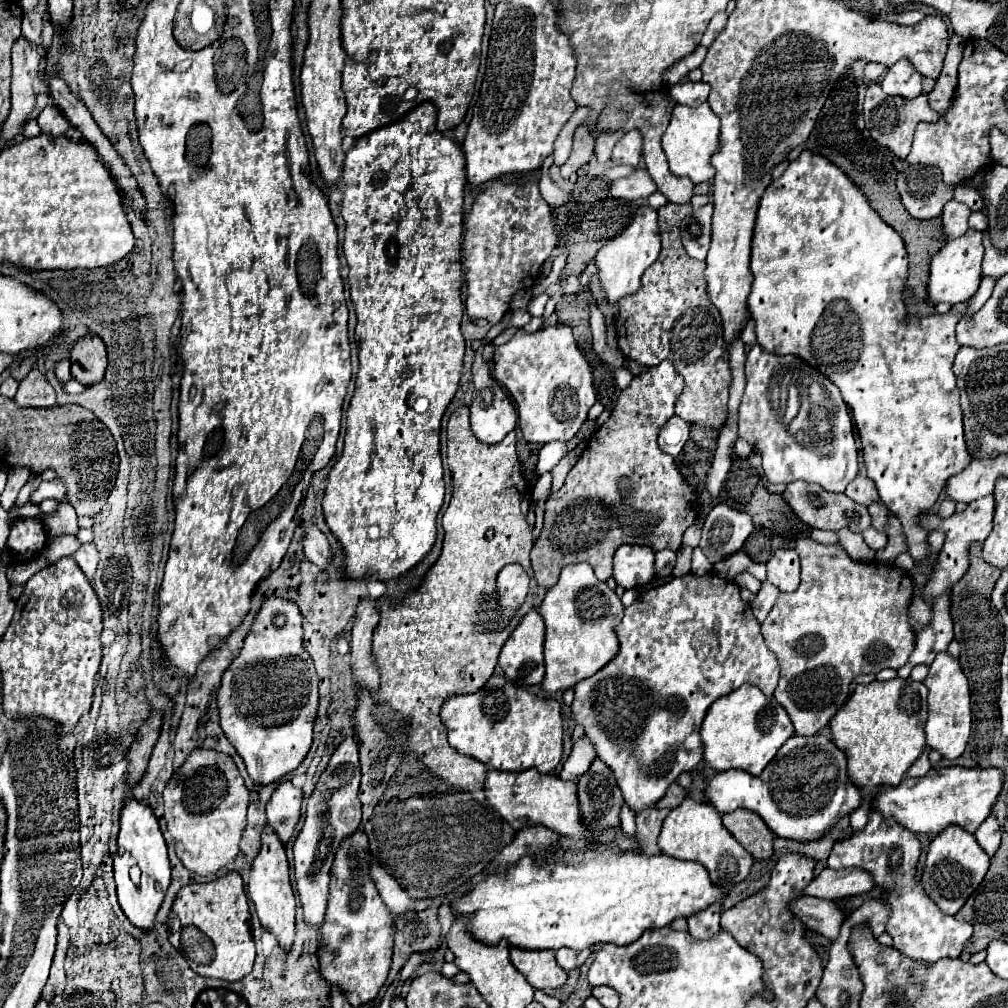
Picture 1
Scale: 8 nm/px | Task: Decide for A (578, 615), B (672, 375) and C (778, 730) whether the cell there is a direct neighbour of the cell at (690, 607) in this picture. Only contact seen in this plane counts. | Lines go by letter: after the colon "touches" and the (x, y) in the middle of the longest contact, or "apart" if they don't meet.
A: touches (613, 655)
B: apart
C: touches (718, 699)

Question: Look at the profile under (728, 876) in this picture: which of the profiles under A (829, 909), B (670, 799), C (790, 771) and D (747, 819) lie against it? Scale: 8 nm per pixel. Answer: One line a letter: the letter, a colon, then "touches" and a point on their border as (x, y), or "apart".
A: apart
B: touches (680, 803)
C: touches (713, 807)
D: touches (736, 839)

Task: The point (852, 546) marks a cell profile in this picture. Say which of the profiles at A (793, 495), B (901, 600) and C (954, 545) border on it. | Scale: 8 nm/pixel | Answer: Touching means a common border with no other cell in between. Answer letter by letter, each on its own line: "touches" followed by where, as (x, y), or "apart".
A: touches (849, 529)
B: touches (852, 557)
C: apart

